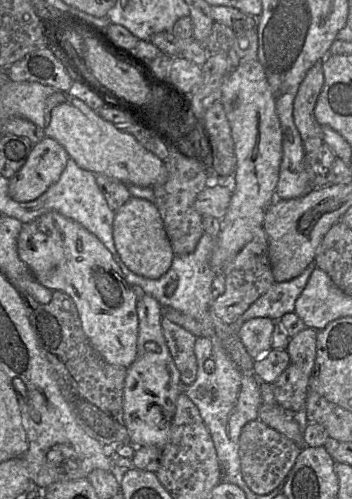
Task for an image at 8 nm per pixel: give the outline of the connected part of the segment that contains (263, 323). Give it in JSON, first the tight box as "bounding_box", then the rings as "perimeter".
{"bounding_box":[238,318,274,359],"perimeter":[[[252,318],[241,326],[238,337],[253,359],[258,359],[272,348],[274,325],[270,318]]]}

